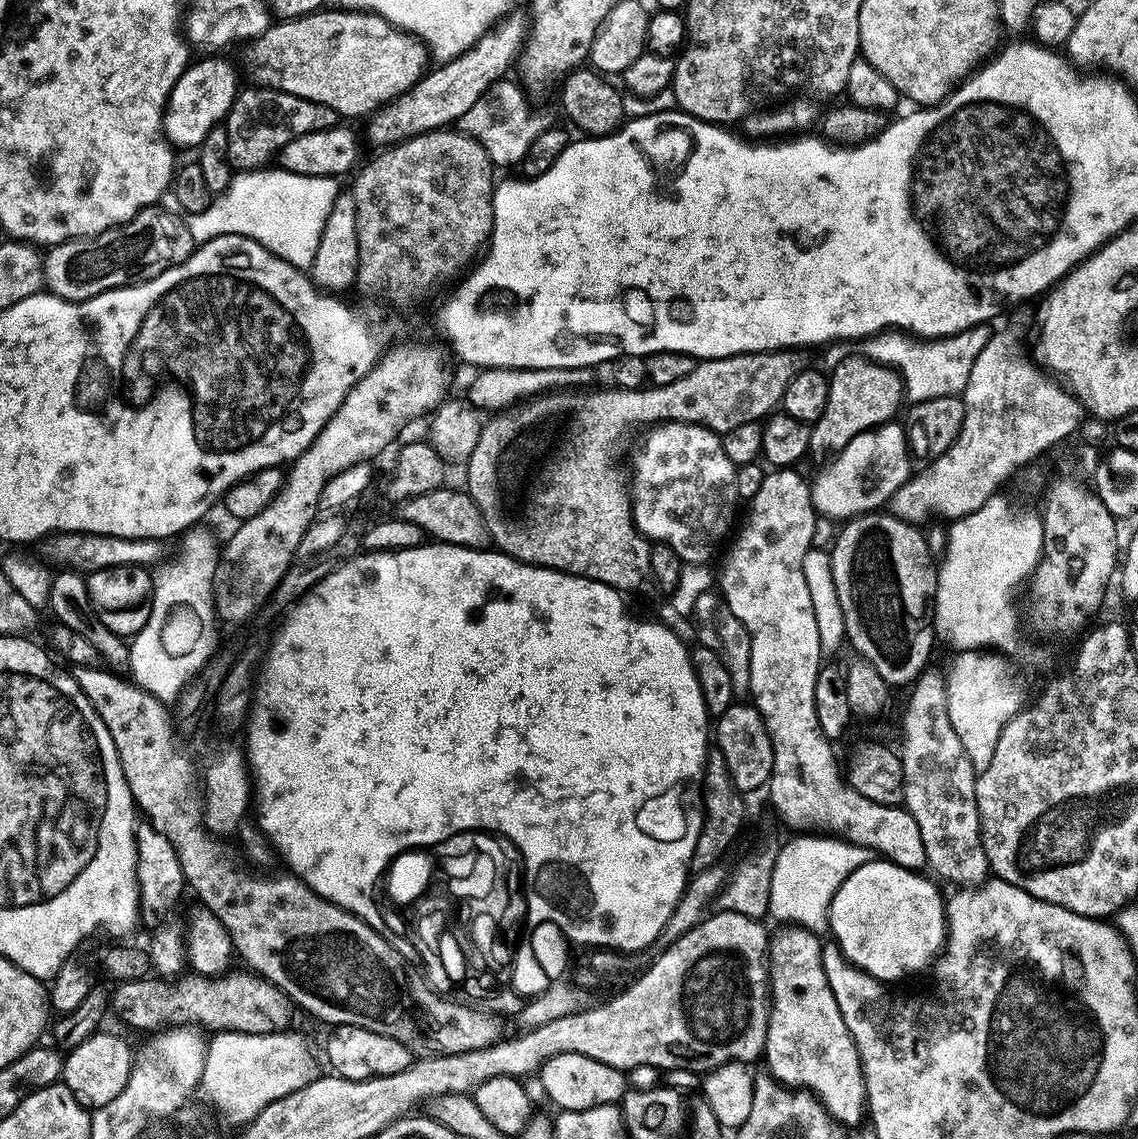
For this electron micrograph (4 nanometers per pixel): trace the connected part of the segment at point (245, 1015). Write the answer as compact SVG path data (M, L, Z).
M230 970L218 976L188 972L173 980L147 976L121 981L113 991L111 1005L122 1021L149 1032L189 1026L204 1026L212 1032L240 1033L268 1033L287 1029L292 1016L284 1011L284 992L263 976L257 976L250 970L243 971Z

